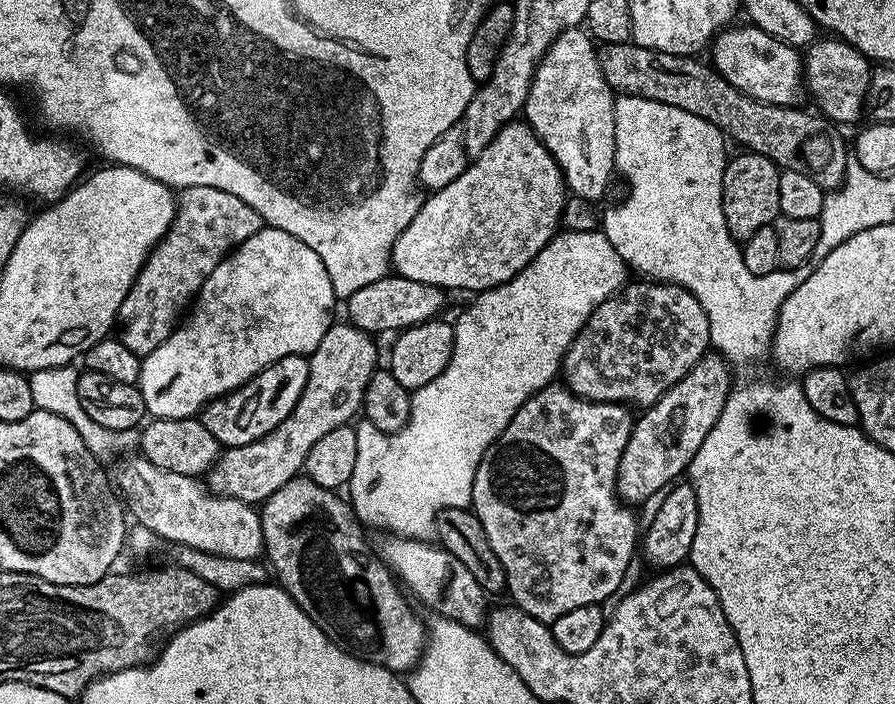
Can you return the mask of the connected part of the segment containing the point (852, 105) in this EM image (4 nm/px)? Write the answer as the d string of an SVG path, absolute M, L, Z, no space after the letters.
M817 38L807 45L803 53L806 88L816 99L815 107L833 124L852 124L866 112L868 87L872 81L873 61L863 56L853 44L839 38Z

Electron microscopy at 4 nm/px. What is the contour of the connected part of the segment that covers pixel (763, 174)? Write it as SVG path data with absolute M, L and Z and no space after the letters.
M747 150L733 155L724 168L722 178L722 210L726 214L726 226L737 242L750 238L758 230L769 227L780 215L778 206L778 178L781 169L770 158Z

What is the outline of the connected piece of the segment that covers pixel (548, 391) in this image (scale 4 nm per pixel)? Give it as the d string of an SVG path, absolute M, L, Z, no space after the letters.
M563 383L547 384L518 409L514 418L510 418L506 430L502 430L500 437L488 447L476 468L470 507L476 513L478 522L482 522L482 530L486 530L486 542L490 542L490 550L494 550L494 554L498 554L498 562L502 562L502 570L508 583L507 595L512 595L511 603L515 607L521 608L523 612L546 625L551 625L552 621L562 618L562 614L575 610L578 606L603 605L604 600L611 601L621 591L619 588L623 586L624 575L632 564L632 555L635 552L637 555L638 528L636 532L636 516L632 513L635 511L616 495L616 479L618 466L622 462L622 450L626 450L626 442L630 438L634 423L633 413L628 412L631 411L623 404L594 402L576 396Z

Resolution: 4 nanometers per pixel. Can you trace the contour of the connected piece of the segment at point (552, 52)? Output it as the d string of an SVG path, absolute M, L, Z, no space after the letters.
M583 27L560 33L546 50L524 103L523 119L550 150L564 175L567 191L600 202L616 172L614 106L616 96L600 69L597 45Z

